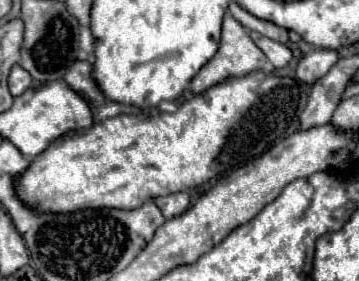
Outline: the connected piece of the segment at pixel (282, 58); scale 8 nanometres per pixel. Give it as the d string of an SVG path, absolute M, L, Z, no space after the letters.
M252 32L250 36L252 36L254 44L256 44L256 46L266 54L266 58L272 62L274 68L284 68L284 66L288 66L288 62L292 60L292 52L290 52L290 48L288 48L286 44L280 44L280 42L276 42L276 40L264 38L262 34L256 34L256 32Z

